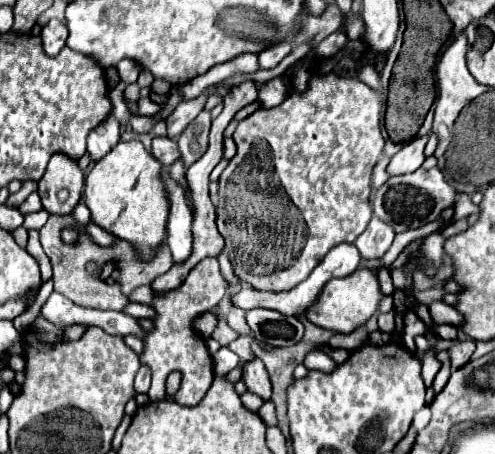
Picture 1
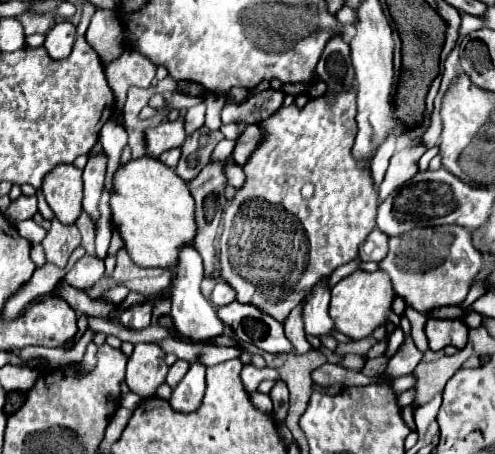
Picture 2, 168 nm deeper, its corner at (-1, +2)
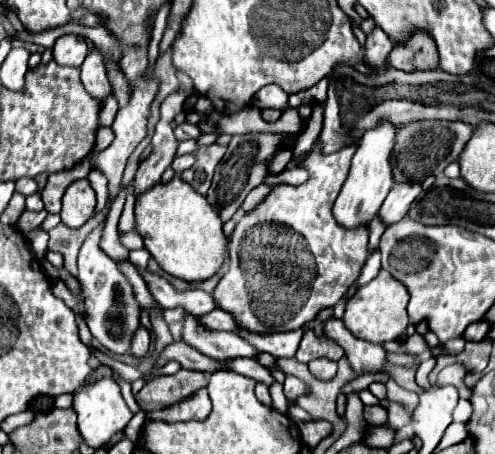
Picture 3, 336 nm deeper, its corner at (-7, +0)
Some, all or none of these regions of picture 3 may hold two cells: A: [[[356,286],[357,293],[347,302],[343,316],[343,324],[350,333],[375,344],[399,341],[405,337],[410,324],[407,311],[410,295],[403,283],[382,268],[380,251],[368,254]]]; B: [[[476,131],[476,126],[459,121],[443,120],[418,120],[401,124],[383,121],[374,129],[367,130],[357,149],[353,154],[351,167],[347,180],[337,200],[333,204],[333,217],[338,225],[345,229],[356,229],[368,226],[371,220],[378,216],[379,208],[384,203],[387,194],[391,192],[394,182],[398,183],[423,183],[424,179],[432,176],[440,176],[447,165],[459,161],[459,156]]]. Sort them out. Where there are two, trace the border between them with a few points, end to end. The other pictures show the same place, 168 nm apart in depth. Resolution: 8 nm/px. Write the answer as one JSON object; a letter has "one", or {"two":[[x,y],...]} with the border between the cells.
{"A":{"two":[[381,267],[380,271],[371,280],[357,288]]},"B":{"two":[[397,125],[393,148],[389,157],[394,181]]}}

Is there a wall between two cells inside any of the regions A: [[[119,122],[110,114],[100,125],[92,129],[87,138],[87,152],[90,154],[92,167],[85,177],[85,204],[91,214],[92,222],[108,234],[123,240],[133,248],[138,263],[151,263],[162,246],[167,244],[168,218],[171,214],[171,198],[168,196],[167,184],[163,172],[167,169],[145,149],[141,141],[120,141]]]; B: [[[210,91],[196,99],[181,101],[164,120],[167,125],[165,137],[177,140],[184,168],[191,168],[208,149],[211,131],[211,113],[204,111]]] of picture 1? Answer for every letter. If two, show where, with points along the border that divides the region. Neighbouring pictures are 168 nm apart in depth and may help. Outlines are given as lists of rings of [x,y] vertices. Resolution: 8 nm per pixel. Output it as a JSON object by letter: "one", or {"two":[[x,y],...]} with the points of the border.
{"A":{"two":[[119,140],[106,155],[94,164]]},"B":{"two":[[203,110],[190,124],[177,139]]}}

